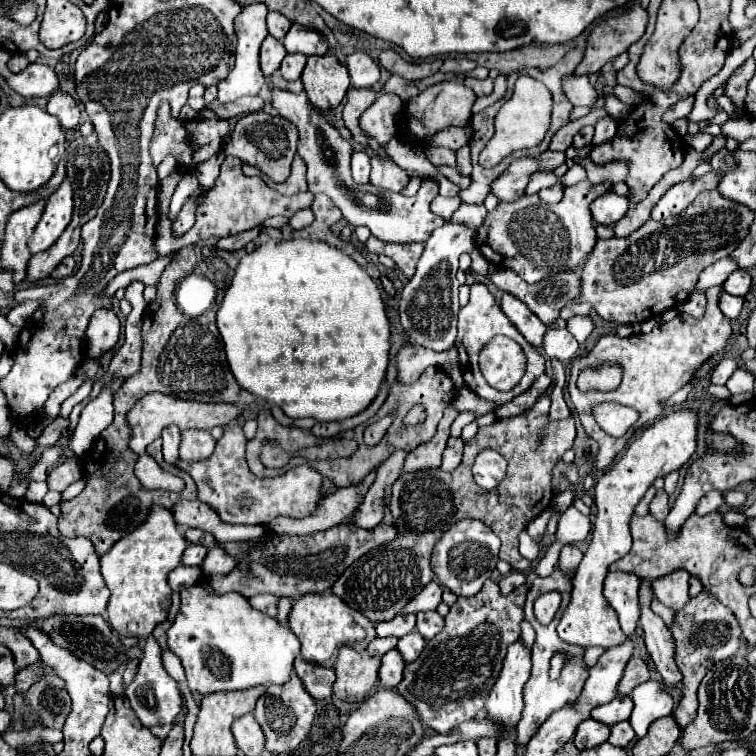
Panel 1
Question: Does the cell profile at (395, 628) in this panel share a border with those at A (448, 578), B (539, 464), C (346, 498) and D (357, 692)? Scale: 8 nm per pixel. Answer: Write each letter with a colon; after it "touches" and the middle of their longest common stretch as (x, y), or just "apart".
A: apart
B: touches (389, 619)
C: apart
D: apart

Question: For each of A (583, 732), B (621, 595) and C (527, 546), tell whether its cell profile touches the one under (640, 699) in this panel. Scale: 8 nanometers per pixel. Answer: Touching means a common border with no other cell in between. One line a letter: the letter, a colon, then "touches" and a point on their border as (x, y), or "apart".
A: apart
B: apart
C: apart

